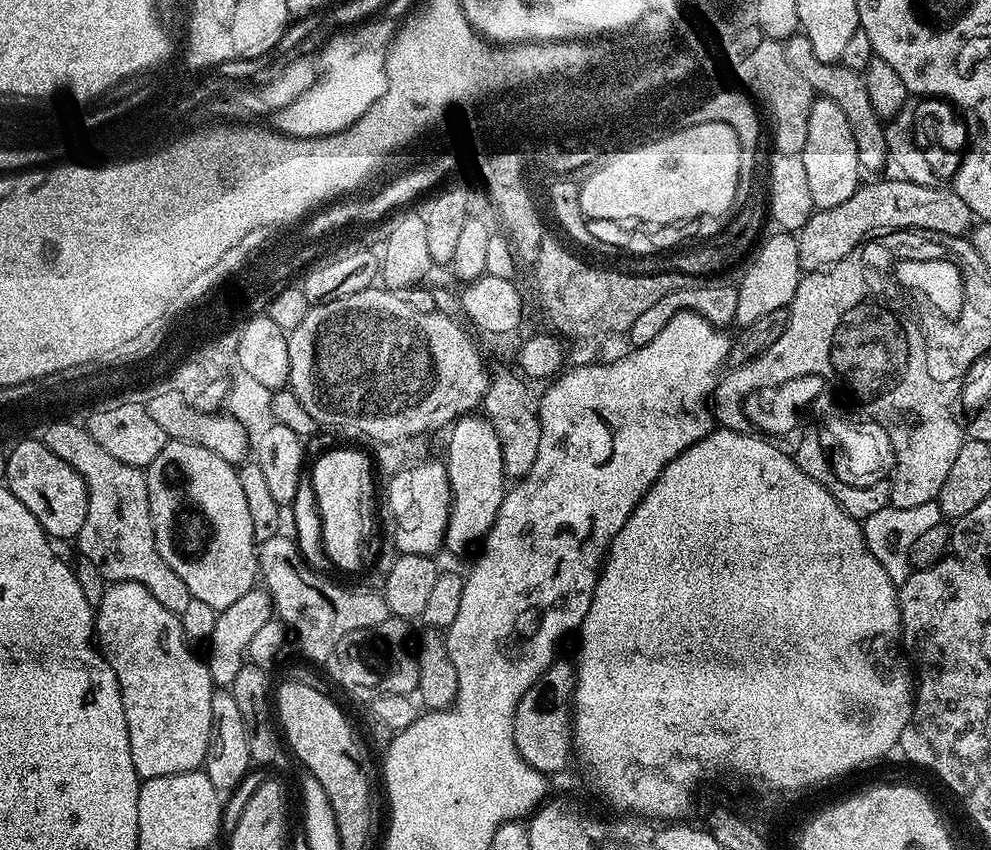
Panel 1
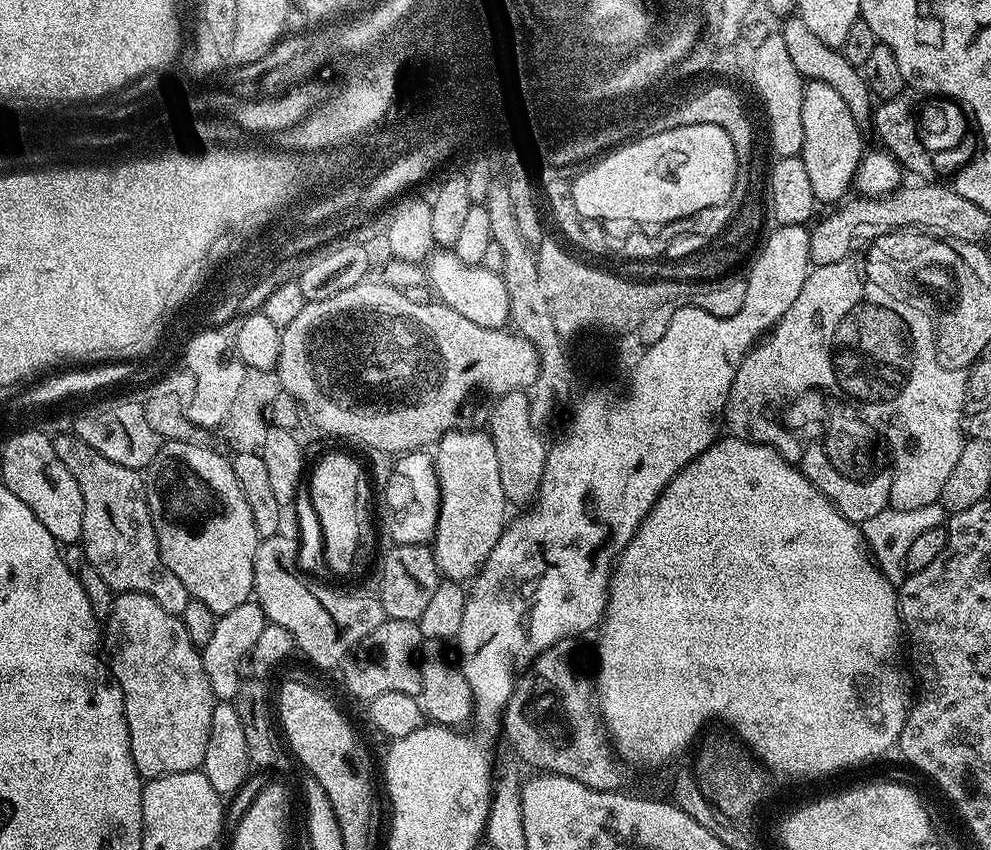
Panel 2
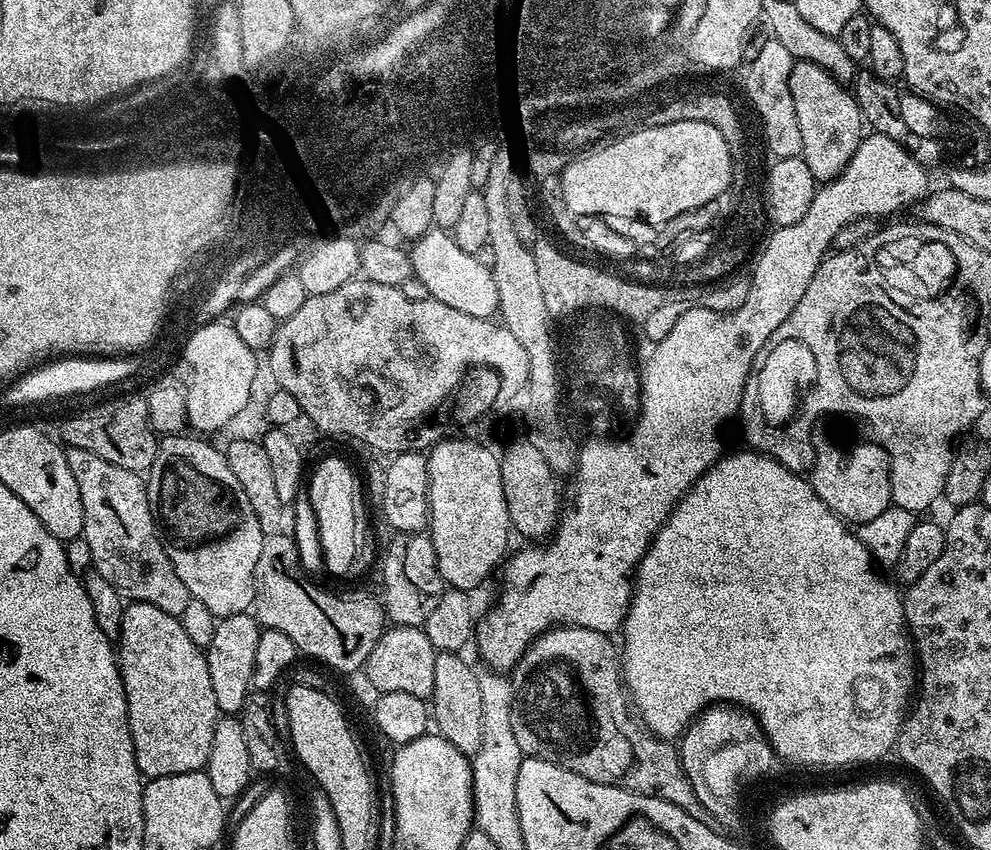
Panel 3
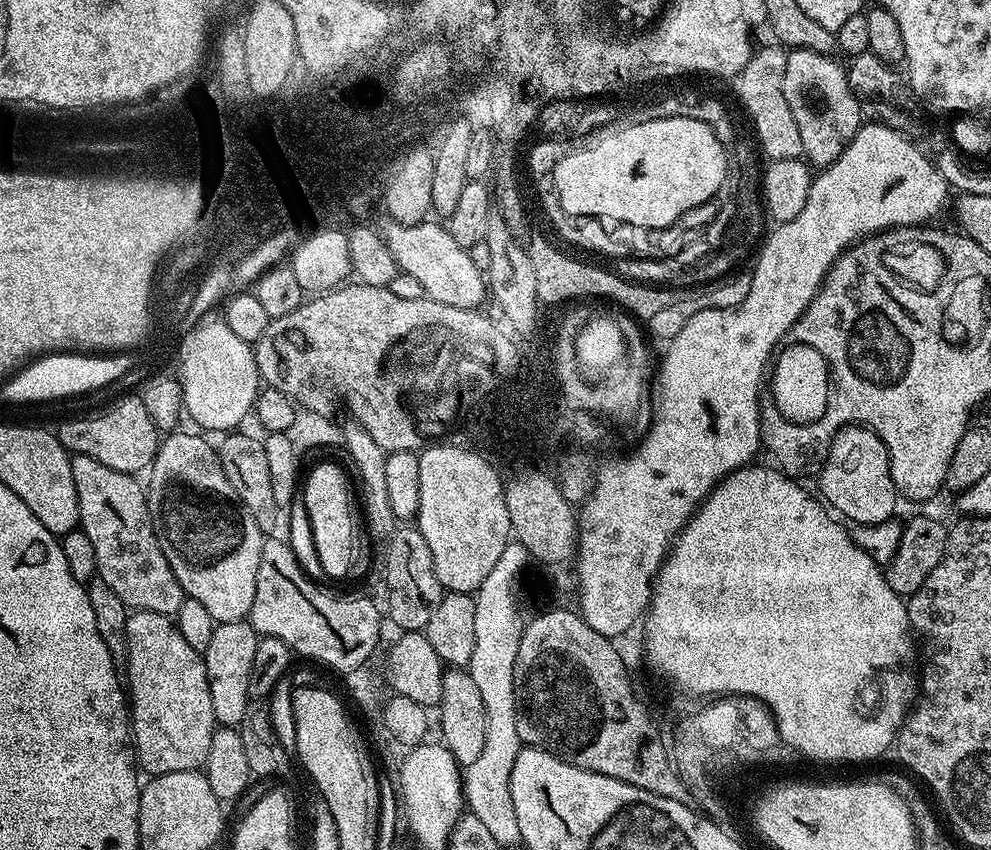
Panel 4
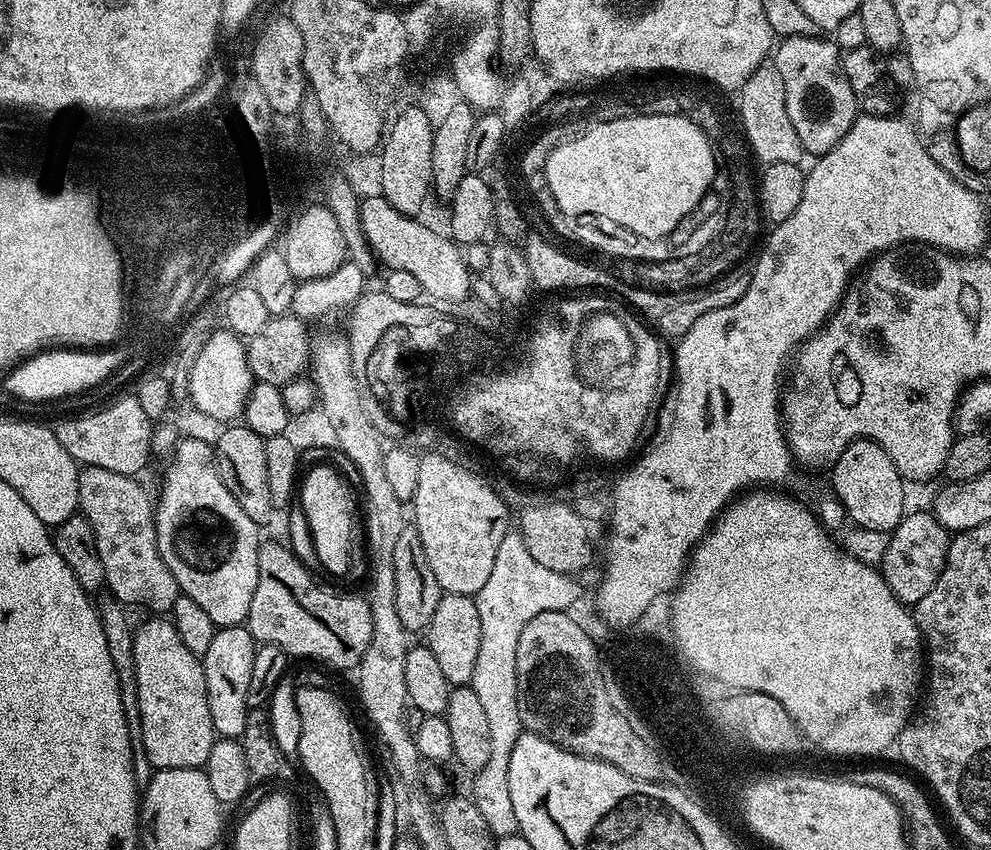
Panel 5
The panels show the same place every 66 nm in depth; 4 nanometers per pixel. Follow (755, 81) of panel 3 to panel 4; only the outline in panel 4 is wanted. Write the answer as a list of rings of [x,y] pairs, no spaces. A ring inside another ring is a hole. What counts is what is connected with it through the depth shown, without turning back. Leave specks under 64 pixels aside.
[[[772,42],[769,48],[757,47],[738,77],[740,104],[748,111],[747,119],[757,124],[763,146],[772,156],[777,160],[798,160],[804,154],[802,137],[798,134],[794,114],[790,114],[790,102],[786,102],[786,90],[782,86],[786,78],[787,57],[788,52],[779,43]]]

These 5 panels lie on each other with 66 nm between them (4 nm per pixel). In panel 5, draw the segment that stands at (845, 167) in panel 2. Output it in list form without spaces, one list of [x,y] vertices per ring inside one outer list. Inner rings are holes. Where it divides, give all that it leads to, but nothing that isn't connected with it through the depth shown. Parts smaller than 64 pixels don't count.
[[[823,35],[786,36],[775,45],[774,63],[778,74],[782,74],[782,86],[786,86],[786,114],[790,114],[790,123],[798,133],[798,142],[802,142],[809,157],[825,156],[834,150],[834,146],[838,146],[838,142],[842,142],[846,130],[854,126],[858,115],[854,90],[850,90],[850,82],[846,82],[841,49],[837,48],[835,39]]]

